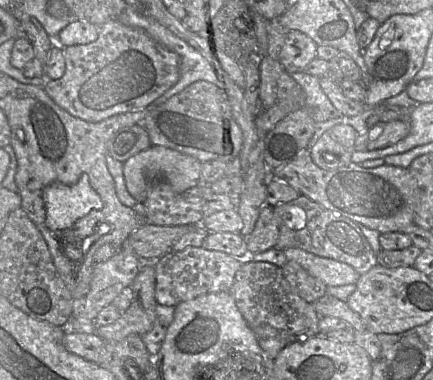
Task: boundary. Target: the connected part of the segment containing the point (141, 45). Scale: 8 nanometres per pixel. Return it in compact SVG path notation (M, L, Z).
M110 20L100 26L98 38L87 44L63 48L65 73L59 79L46 80L43 88L48 96L72 116L88 122L100 122L111 116L149 107L171 88L180 77L180 56L151 38L141 29Z

